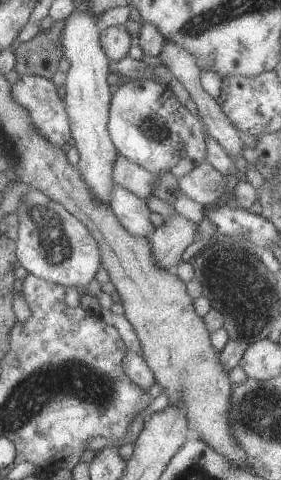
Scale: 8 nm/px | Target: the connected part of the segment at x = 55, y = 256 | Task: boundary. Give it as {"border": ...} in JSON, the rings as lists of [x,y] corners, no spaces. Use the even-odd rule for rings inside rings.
{"border":[[[29,187],[29,191],[23,195],[18,202],[16,214],[19,217],[16,226],[18,237],[16,240],[19,264],[37,277],[43,278],[54,284],[62,285],[64,288],[77,286],[85,290],[97,276],[99,268],[102,267],[101,248],[99,242],[93,237],[89,228],[76,218],[65,206],[53,201],[45,192],[37,188]]]}

